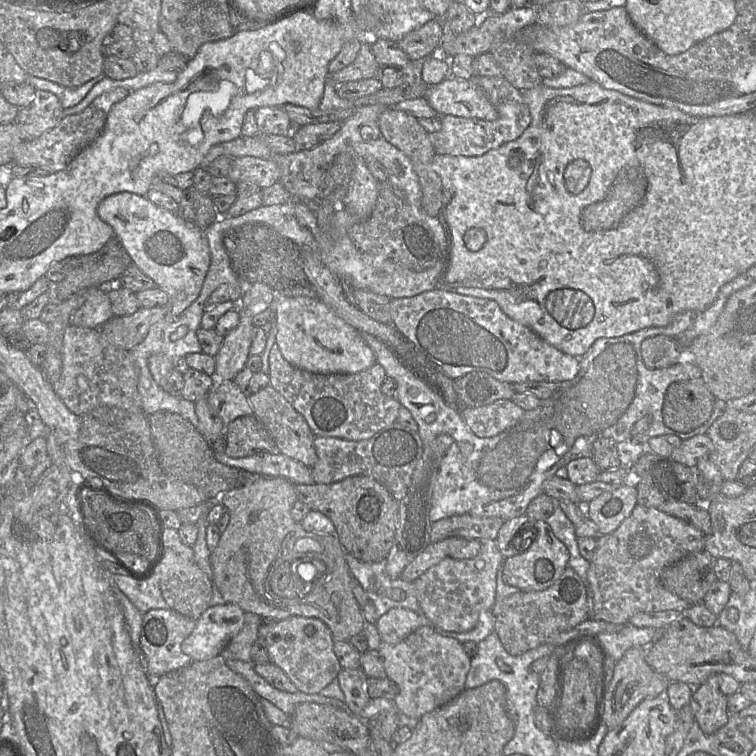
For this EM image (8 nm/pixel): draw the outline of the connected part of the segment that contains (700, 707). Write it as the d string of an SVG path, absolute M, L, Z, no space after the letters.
M719 674L711 675L693 690L690 705L702 732L711 735L728 722L728 697L720 690Z

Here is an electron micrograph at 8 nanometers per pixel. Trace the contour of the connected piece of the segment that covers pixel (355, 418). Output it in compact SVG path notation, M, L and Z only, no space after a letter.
M274 345L269 353L268 377L270 386L305 418L315 436L368 439L396 423L402 406L397 399L382 393L381 386L387 375L379 363L355 374L314 374L291 365Z

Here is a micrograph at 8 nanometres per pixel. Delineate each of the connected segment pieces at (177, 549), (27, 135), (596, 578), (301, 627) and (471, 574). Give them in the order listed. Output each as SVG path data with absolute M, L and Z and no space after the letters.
M165 527L164 556L155 573L165 602L171 610L197 620L209 607L212 598L212 579L195 563L192 546L182 542L178 530Z
M36 90L33 101L19 109L15 122L23 138L32 140L56 127L63 118L63 111L56 95L49 91Z
M637 504L614 532L596 538L596 549L587 571L594 601L590 618L627 624L639 612L684 612L691 605L663 587L660 573L684 557L704 551L704 544L705 535L696 527L658 508Z
M301 616L276 621L265 638L270 663L285 672L297 691L306 694L319 694L342 670L333 645L332 633L323 621Z
M479 539L480 553L470 559L445 557L414 581L420 612L434 625L450 632L472 630L482 610L491 610L496 603L496 577L504 556L496 540Z

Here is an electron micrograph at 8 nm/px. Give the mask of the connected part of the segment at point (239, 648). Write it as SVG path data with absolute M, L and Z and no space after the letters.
M245 613L245 620L241 630L233 636L220 655L224 659L251 662L251 648L258 639L258 630L263 618L254 613Z

